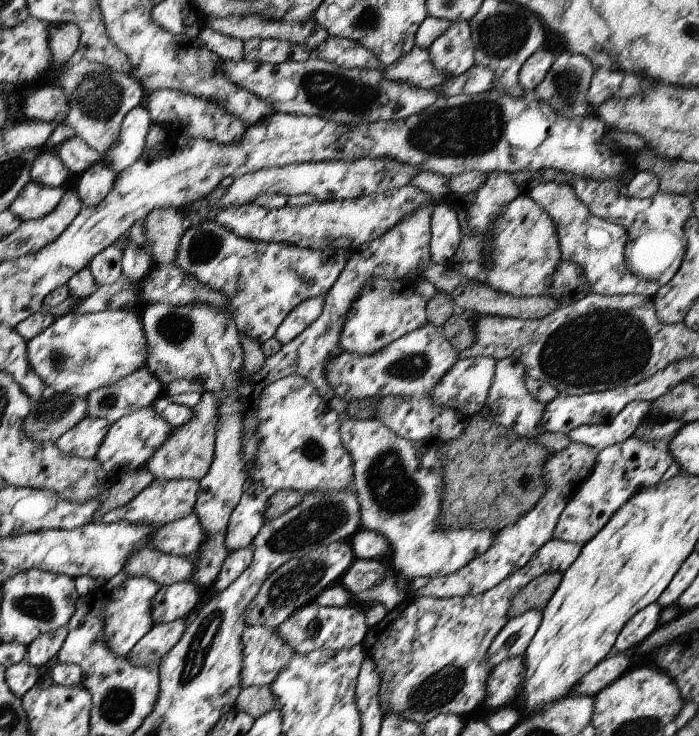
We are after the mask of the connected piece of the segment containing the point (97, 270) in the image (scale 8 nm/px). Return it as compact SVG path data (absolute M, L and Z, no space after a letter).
M110 245L99 252L88 266L98 286L113 285L123 276L121 260L123 250L120 246Z

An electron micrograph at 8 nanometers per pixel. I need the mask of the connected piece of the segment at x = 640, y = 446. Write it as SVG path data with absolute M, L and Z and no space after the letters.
M632 436L597 453L597 461L591 475L560 514L553 538L581 546L592 540L610 517L634 494L662 480L664 472L675 462L669 451L669 441L669 439L643 441Z

